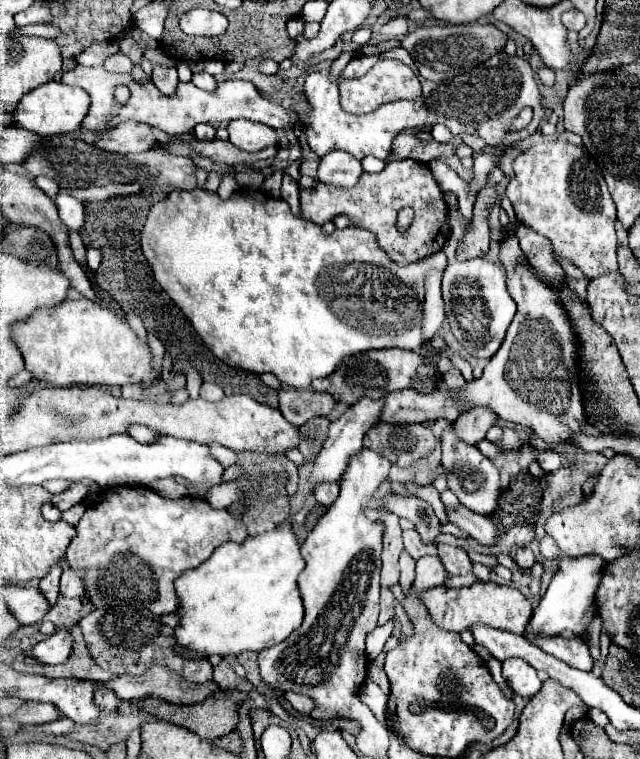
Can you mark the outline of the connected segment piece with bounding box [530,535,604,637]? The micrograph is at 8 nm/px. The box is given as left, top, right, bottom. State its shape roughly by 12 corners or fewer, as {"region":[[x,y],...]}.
{"region":[[546,535],[539,550],[560,571],[534,609],[530,633],[582,635],[604,559],[566,559]]}

